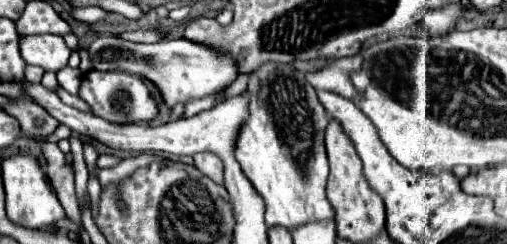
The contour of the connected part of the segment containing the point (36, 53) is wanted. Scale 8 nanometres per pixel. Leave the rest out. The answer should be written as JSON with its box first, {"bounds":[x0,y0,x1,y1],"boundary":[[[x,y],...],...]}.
{"bounds":[21,36,71,72],"boundary":[[[21,36],[21,56],[27,64],[41,66],[45,72],[59,72],[67,66],[71,50],[61,36]]]}

